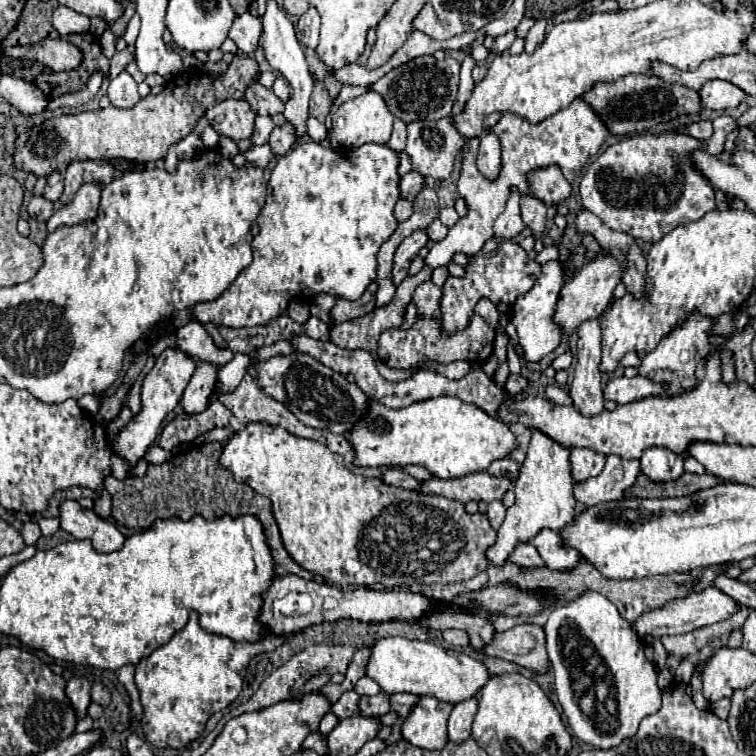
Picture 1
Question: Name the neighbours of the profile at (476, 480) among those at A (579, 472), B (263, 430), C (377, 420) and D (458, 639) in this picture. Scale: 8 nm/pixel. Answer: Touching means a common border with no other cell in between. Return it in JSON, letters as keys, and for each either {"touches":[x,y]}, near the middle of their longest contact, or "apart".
{"A":"apart","B":{"touches":[443,496]},"C":{"touches":[459,476]},"D":"apart"}

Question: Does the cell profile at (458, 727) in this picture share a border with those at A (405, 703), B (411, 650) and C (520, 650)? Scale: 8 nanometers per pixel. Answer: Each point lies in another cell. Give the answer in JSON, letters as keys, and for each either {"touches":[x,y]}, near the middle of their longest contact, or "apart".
{"A":"apart","B":{"touches":[464,700]},"C":"apart"}

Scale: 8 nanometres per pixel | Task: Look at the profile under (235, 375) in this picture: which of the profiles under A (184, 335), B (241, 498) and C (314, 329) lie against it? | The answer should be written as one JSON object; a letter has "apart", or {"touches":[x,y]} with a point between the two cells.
{"A":{"touches":[229,361]},"B":"apart","C":"apart"}

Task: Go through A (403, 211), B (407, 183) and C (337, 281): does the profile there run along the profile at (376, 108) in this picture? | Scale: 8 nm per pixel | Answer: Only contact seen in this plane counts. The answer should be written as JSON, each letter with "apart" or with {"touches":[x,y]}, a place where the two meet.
{"A":"apart","B":"apart","C":{"touches":[354,148]}}

